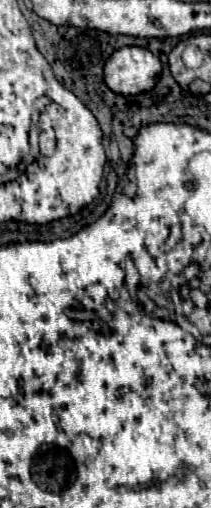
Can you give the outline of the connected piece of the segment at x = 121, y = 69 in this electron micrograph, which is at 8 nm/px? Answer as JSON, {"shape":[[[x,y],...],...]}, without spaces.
{"shape":[[[139,46],[119,48],[105,62],[105,84],[123,96],[149,92],[161,76],[161,62],[155,54]]]}

